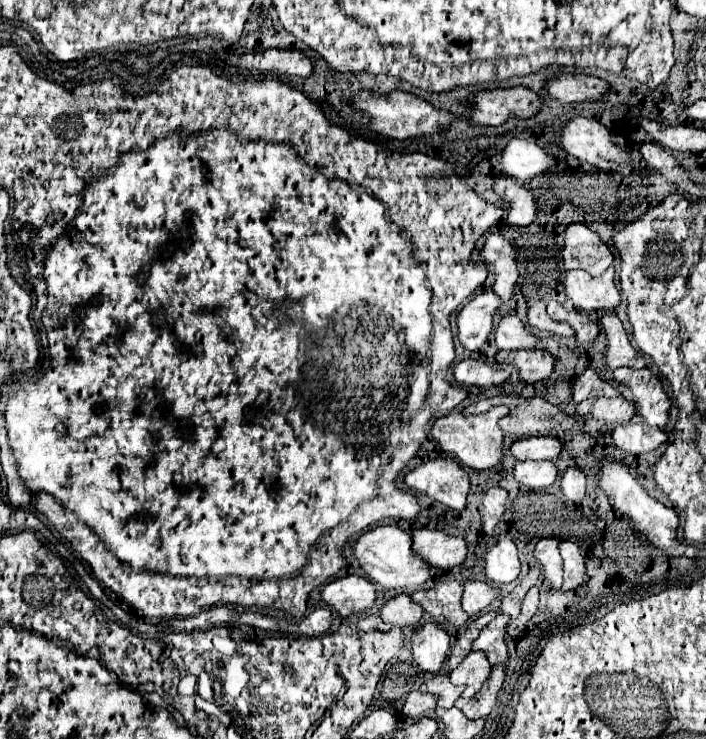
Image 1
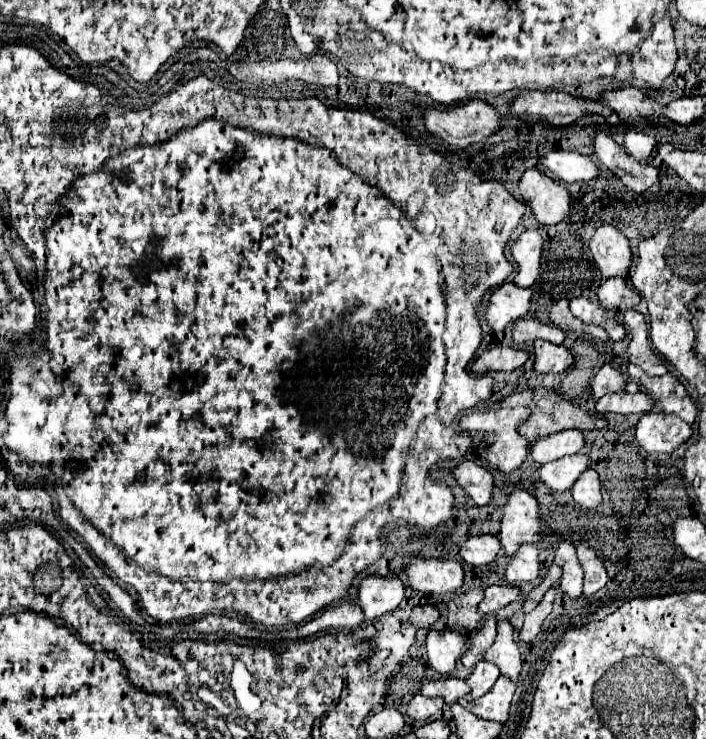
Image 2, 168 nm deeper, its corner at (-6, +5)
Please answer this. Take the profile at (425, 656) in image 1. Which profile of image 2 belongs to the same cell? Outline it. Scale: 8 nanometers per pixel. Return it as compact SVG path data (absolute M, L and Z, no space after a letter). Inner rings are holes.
M432 629L426 637L426 647L428 647L428 661L430 665L446 675L456 667L458 657L464 653L466 639L452 631L452 629Z

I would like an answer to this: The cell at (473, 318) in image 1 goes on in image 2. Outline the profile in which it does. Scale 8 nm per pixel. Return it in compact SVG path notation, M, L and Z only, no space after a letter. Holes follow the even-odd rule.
M504 283L498 287L492 297L486 311L486 319L492 327L492 331L504 331L506 325L518 321L530 311L532 303L532 289L518 287L514 283Z

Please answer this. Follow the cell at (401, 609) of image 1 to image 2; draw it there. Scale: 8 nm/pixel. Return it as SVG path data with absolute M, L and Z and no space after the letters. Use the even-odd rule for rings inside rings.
M422 605L420 607L414 607L412 609L412 615L410 615L410 623L416 625L416 627L432 627L440 617L440 611L436 611L434 605Z

